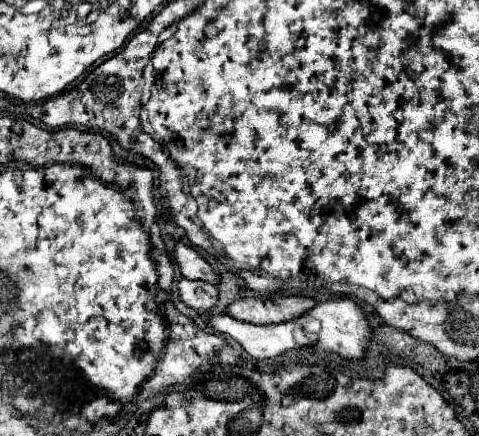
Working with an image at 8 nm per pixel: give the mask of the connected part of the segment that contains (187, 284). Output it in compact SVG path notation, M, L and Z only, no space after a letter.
M189 279L179 281L179 293L183 303L197 311L211 311L217 305L219 297L219 289L215 285L205 281L189 281Z

